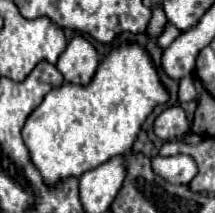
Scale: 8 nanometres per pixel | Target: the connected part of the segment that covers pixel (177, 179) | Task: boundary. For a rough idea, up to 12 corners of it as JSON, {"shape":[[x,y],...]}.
{"shape":[[184,154],[152,158],[152,168],[172,184],[188,184],[198,174]]}

